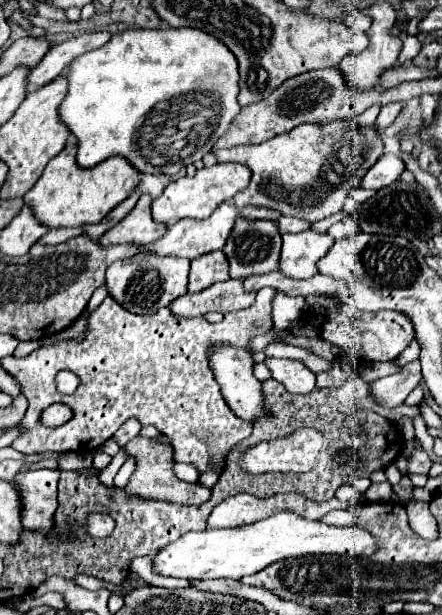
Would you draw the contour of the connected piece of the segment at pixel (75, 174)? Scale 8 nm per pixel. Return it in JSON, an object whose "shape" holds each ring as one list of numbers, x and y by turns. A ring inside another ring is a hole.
{"shape":[[78,143,64,147,54,159,48,161,42,177,24,195,24,201,34,209,34,215,52,227,78,227,84,223,98,223,112,207,122,203,138,187,142,173,136,171,122,155,104,159,100,165,82,169,76,163]]}

